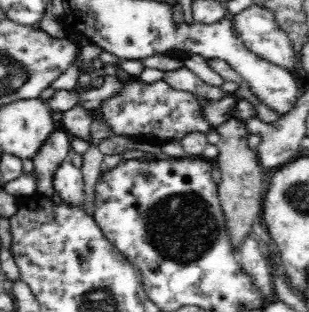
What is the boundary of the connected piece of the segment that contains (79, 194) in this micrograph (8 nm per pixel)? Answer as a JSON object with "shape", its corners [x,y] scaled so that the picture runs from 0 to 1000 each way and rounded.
{"shape":[[[227,510],[194,526],[172,596],[181,625],[194,628],[204,651],[233,663],[269,663],[278,647],[269,554],[262,538],[246,538]]]}

